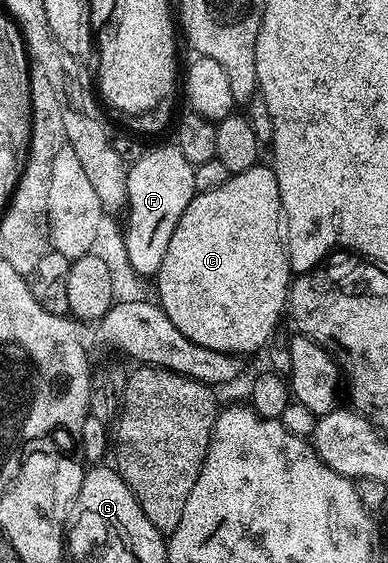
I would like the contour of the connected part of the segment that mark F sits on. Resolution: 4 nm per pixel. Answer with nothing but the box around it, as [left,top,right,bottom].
[123,142,197,278]

